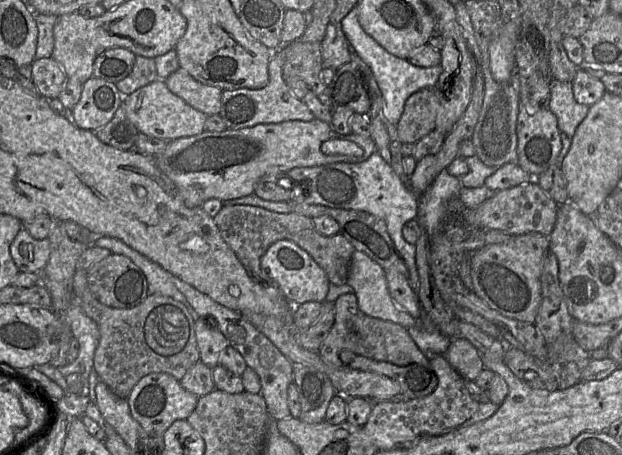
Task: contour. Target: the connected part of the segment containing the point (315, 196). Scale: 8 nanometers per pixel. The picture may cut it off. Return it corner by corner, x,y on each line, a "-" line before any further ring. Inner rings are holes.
376,151
363,162
293,168
285,176
292,182
291,201
336,209
364,211
385,221
387,231
407,266
409,285
416,293
418,292
416,246
408,243
402,234
403,226
408,221
417,219
418,215
419,198
408,186
408,178
404,180
398,176

